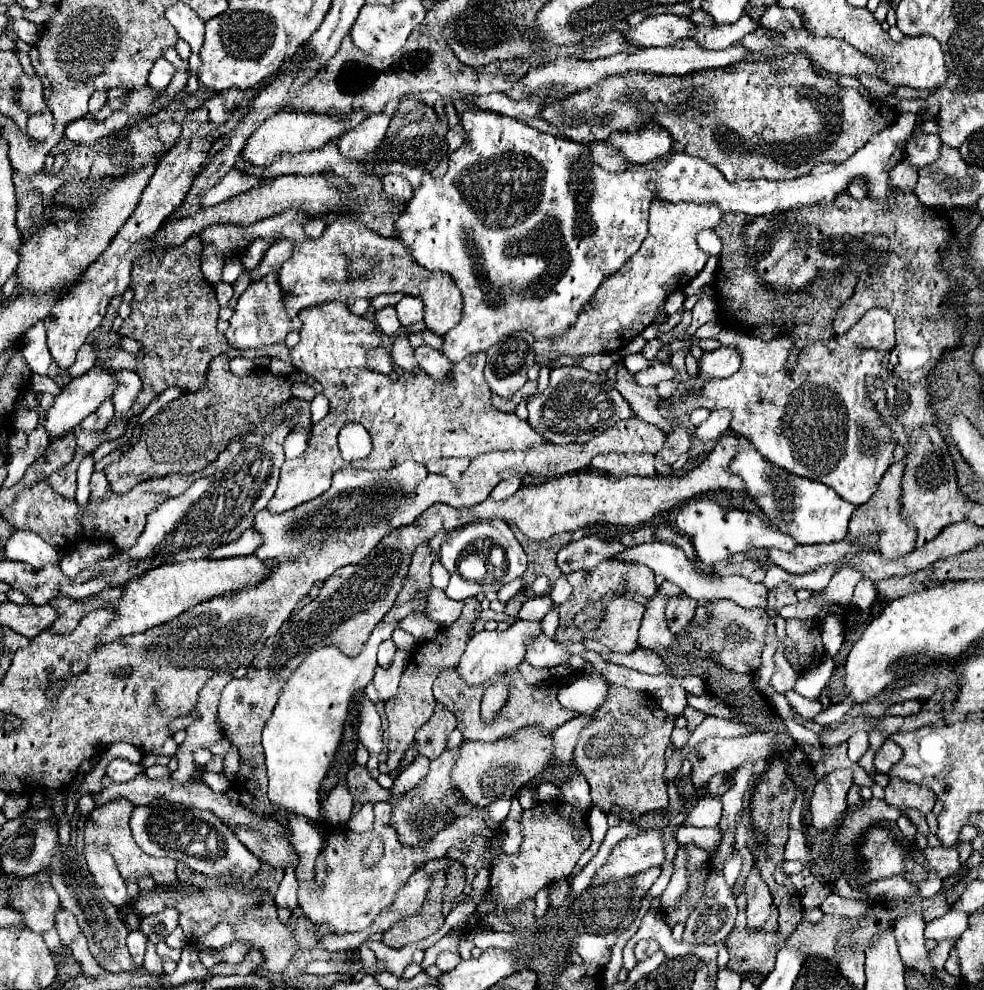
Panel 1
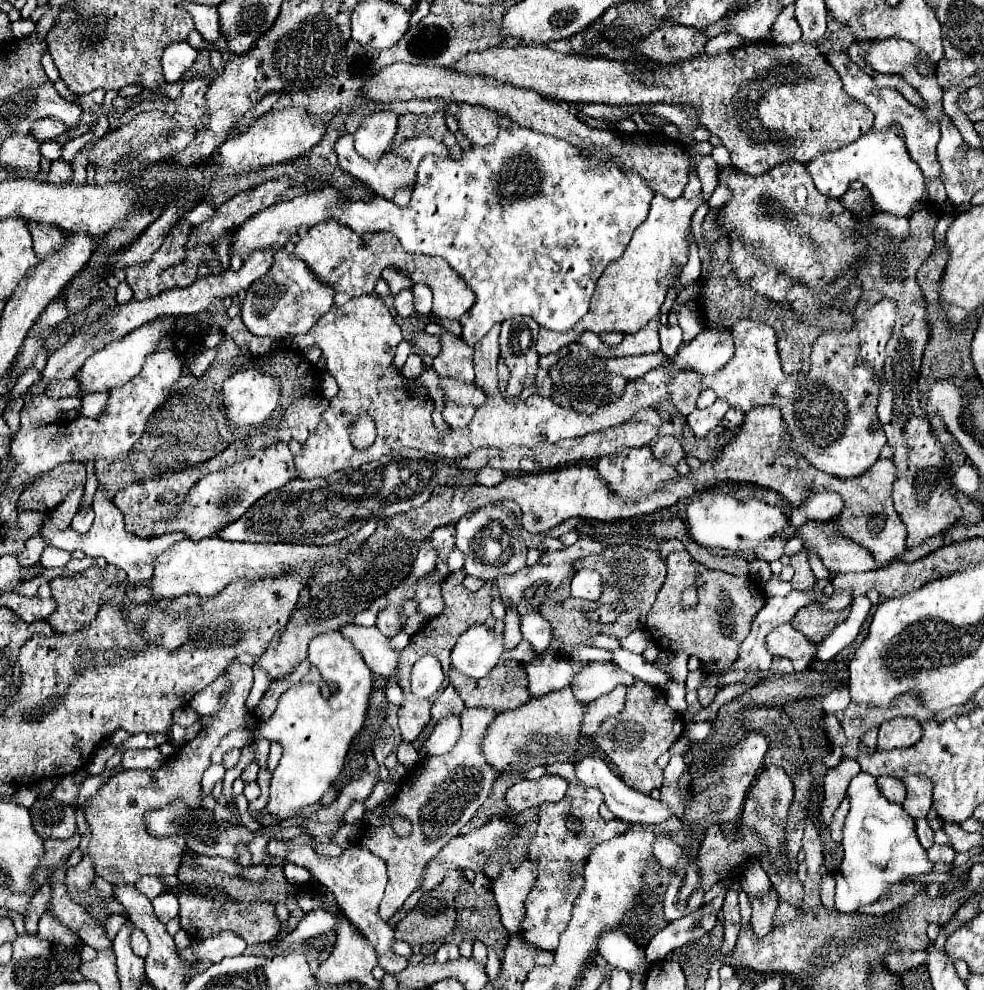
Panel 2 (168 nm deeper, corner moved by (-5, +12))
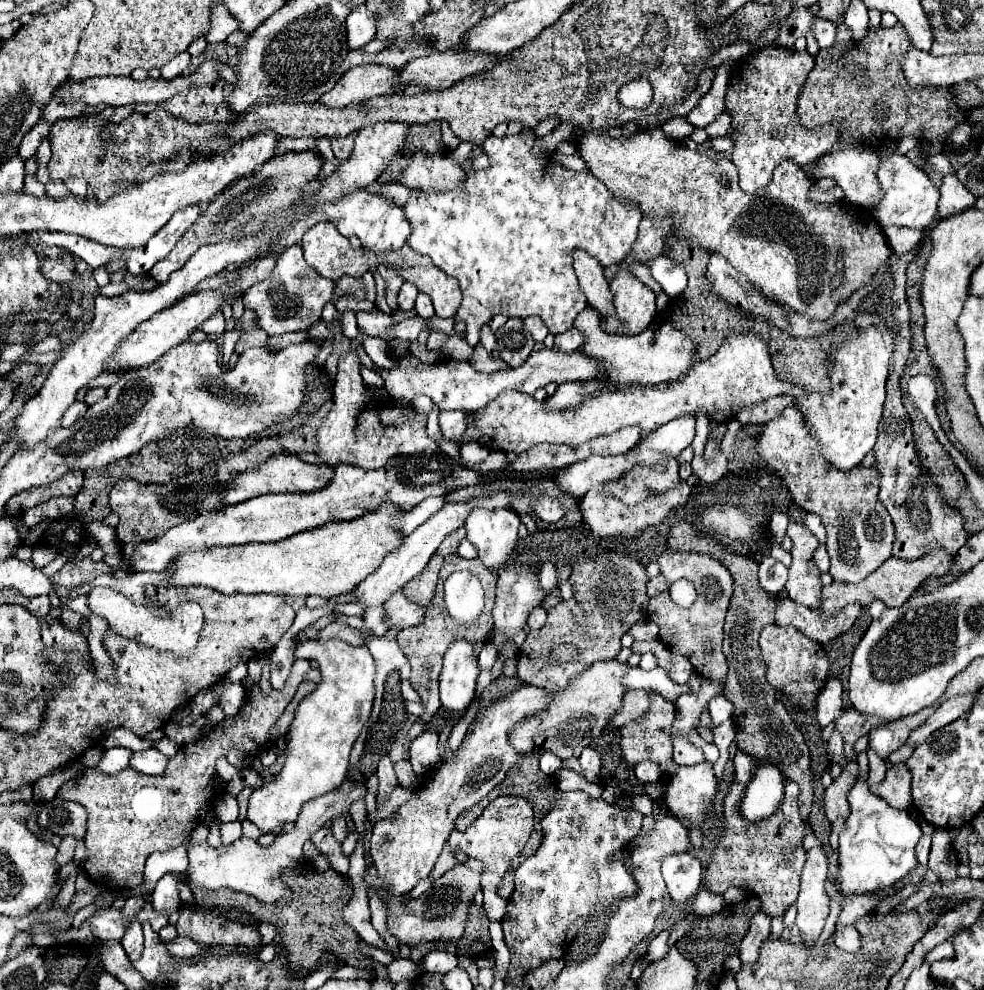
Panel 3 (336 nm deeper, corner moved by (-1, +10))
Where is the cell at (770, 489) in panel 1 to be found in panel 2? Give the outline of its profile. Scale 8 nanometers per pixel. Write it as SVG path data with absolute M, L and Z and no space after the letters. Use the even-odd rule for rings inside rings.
M818 491L818 495L808 495L802 507L792 509L790 523L800 527L806 521L832 521L842 511L842 499L834 491Z

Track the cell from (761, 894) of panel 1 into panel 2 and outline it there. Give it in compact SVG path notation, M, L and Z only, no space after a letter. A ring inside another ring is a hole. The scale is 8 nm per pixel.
M770 891L770 895L764 899L752 899L752 921L750 921L750 925L752 925L754 935L758 939L762 939L772 929L772 917L774 917L776 907L778 907L776 891Z

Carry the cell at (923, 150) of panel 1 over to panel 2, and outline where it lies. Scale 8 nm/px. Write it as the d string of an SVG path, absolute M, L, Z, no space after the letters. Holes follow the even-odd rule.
M830 49L824 55L830 65L838 71L838 75L842 77L846 93L852 99L856 99L858 103L864 103L874 113L874 125L872 125L870 131L884 131L888 129L889 120L890 122L900 123L902 129L904 129L904 139L906 139L906 147L908 147L910 157L920 165L920 169L924 171L926 177L940 179L940 163L936 159L936 145L940 141L940 127L936 123L932 123L930 119L926 119L924 113L918 107L910 105L896 89L888 89L888 87L882 89L882 87L878 87L874 83L874 79L866 71L862 71L858 65L854 65L846 53Z

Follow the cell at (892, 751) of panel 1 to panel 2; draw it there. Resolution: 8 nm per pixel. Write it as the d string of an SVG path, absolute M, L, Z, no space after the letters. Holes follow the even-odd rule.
M896 717L884 721L878 731L878 751L904 749L918 743L922 737L922 725L914 717Z

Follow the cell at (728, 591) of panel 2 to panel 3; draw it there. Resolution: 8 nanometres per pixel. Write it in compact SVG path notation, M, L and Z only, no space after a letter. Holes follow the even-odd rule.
M664 551L658 557L660 563L660 573L666 579L667 588L650 599L648 607L648 619L660 627L658 639L678 655L684 655L696 669L698 675L704 677L726 677L728 667L726 667L726 657L722 653L722 641L724 641L724 617L728 611L728 603L732 599L734 591L734 579L732 575L724 569L722 563L708 555L698 555L698 553L682 553L682 551Z

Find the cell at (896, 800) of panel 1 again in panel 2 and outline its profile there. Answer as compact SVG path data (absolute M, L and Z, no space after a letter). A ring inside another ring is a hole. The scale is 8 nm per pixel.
M908 775L902 781L908 789L904 809L914 819L926 819L926 813L932 807L932 783L924 775Z

